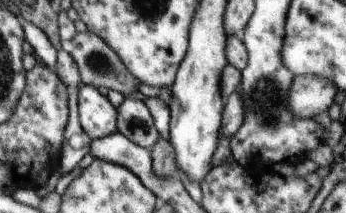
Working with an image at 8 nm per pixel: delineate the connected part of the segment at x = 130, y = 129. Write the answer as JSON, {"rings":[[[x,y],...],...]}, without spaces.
{"rings":[[[126,97],[117,108],[117,113],[117,132],[135,145],[152,150],[160,136],[146,105]]]}

